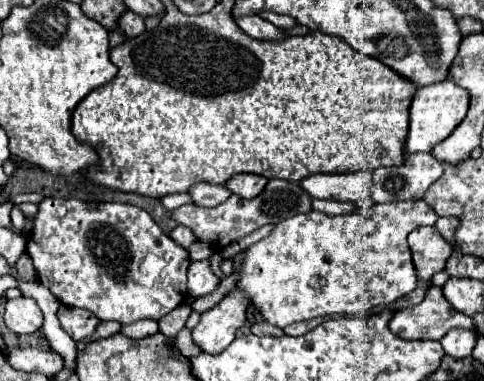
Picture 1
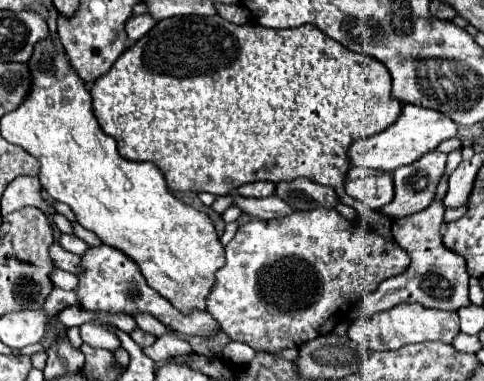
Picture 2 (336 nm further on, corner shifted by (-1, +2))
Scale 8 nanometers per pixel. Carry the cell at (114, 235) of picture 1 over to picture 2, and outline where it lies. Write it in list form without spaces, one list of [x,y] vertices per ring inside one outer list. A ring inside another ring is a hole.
[[[102,244],[100,248],[90,248],[82,256],[82,266],[84,272],[80,274],[80,286],[76,288],[76,294],[82,300],[82,308],[86,310],[102,310],[102,312],[124,312],[124,314],[134,314],[134,312],[150,312],[154,314],[164,326],[186,334],[186,336],[200,336],[200,338],[212,338],[220,334],[220,324],[206,312],[194,312],[190,316],[184,316],[180,310],[176,310],[166,298],[162,298],[156,290],[152,290],[146,280],[142,278],[138,266],[130,262],[122,252]]]

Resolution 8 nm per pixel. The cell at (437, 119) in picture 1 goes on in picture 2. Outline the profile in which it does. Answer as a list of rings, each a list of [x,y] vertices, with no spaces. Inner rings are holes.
[[[414,104],[402,106],[400,118],[386,128],[384,132],[378,132],[366,140],[358,140],[350,146],[348,150],[348,160],[352,166],[368,168],[368,170],[382,170],[382,172],[394,172],[400,166],[412,164],[418,158],[422,158],[426,152],[436,150],[436,146],[446,140],[454,138],[458,130],[458,124],[446,118],[446,114],[430,110],[430,108],[420,108]]]

